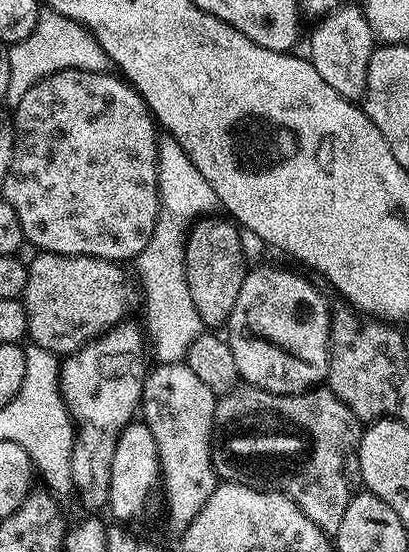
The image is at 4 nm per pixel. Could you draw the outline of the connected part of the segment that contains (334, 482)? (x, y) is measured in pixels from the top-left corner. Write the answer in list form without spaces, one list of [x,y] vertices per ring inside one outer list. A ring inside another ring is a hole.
[[[236,387],[231,393],[223,393],[217,398],[214,406],[214,424],[218,430],[216,433],[217,440],[222,440],[222,445],[215,444],[212,449],[215,470],[222,469],[225,480],[245,482],[246,477],[246,461],[250,464],[249,480],[254,483],[261,483],[263,486],[269,487],[271,490],[282,493],[286,497],[291,497],[300,507],[300,511],[304,511],[304,515],[308,515],[308,519],[312,519],[312,523],[316,523],[316,527],[320,527],[327,535],[336,535],[340,531],[340,522],[344,520],[344,511],[348,511],[348,503],[354,497],[356,490],[359,488],[362,480],[362,472],[360,471],[360,443],[362,442],[363,426],[360,424],[358,417],[352,415],[352,411],[348,411],[348,407],[344,407],[344,403],[340,403],[340,399],[336,399],[336,395],[329,387],[315,387],[308,389],[304,393],[269,393],[263,389],[255,389],[253,387]]]

